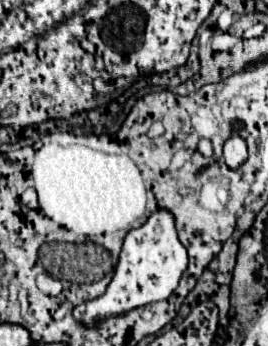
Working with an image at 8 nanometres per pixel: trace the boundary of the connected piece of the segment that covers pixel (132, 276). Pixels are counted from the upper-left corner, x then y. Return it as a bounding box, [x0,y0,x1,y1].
[73,210,187,326]

